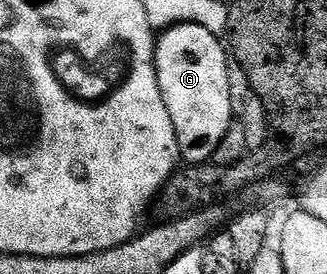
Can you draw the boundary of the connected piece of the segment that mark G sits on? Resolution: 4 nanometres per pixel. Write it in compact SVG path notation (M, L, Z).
M172 25L157 37L154 44L156 78L178 135L179 157L187 165L213 161L214 152L235 119L230 93L231 67L223 41L203 26Z

